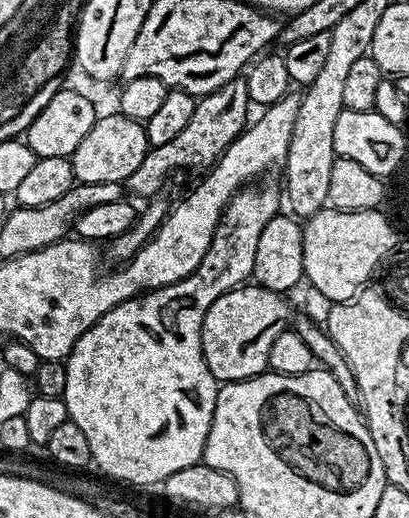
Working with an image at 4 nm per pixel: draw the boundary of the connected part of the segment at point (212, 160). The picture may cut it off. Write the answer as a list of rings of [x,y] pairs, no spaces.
[[[243,76],[229,80],[229,84],[217,88],[217,92],[202,95],[195,103],[189,124],[185,124],[183,131],[173,136],[169,144],[150,147],[145,160],[141,160],[141,168],[137,168],[137,172],[127,178],[126,189],[130,193],[132,190],[142,200],[150,200],[162,191],[159,189],[166,184],[170,174],[175,174],[178,170],[202,171],[214,166],[227,151],[229,144],[233,144],[233,140],[237,140],[237,136],[248,125],[247,109],[247,79]]]

